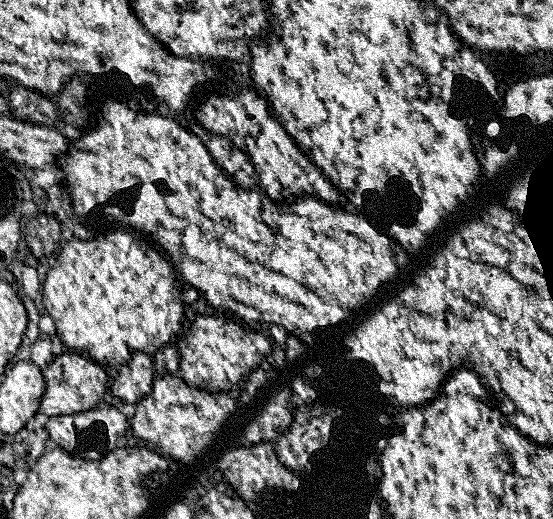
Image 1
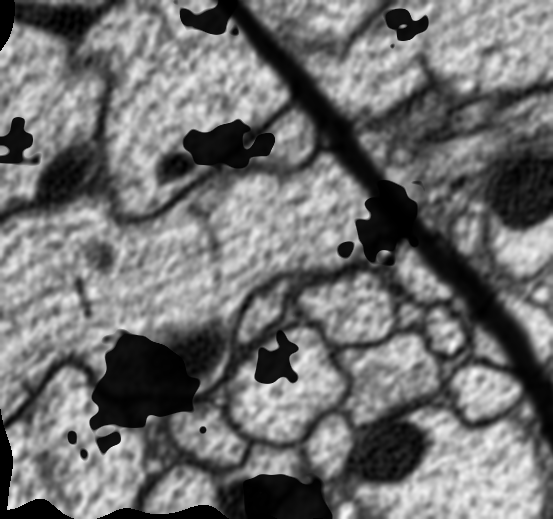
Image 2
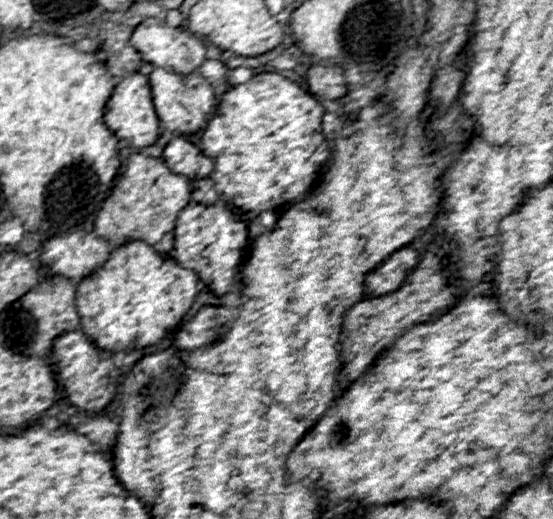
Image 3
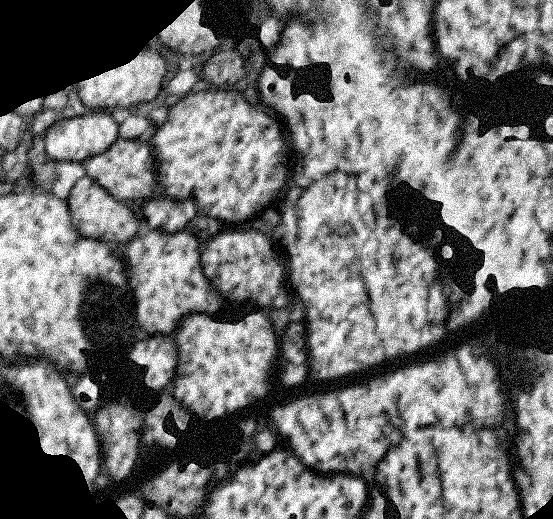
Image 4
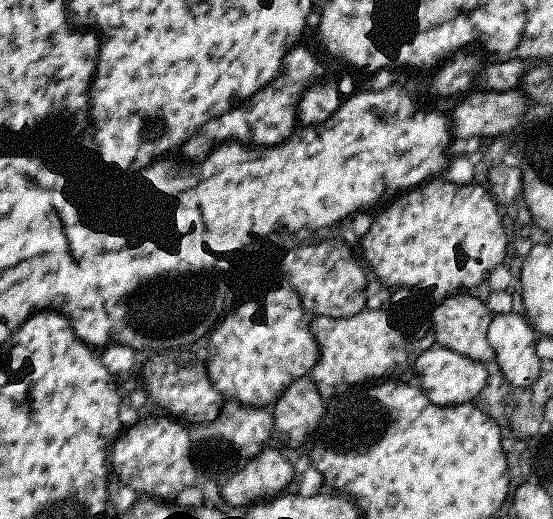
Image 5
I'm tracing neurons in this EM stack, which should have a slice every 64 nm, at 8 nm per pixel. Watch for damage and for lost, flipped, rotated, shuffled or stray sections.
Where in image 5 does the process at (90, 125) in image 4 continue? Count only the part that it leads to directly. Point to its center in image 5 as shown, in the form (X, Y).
(510, 337)

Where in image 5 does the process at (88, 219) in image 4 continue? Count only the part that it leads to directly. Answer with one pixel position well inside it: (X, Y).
(447, 379)

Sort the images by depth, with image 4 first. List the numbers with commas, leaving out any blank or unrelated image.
4, 1, 3, 2, 5

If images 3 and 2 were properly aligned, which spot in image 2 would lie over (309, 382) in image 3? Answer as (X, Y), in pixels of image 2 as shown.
(233, 194)

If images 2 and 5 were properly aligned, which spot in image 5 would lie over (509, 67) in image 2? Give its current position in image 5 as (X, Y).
(549, 29)

